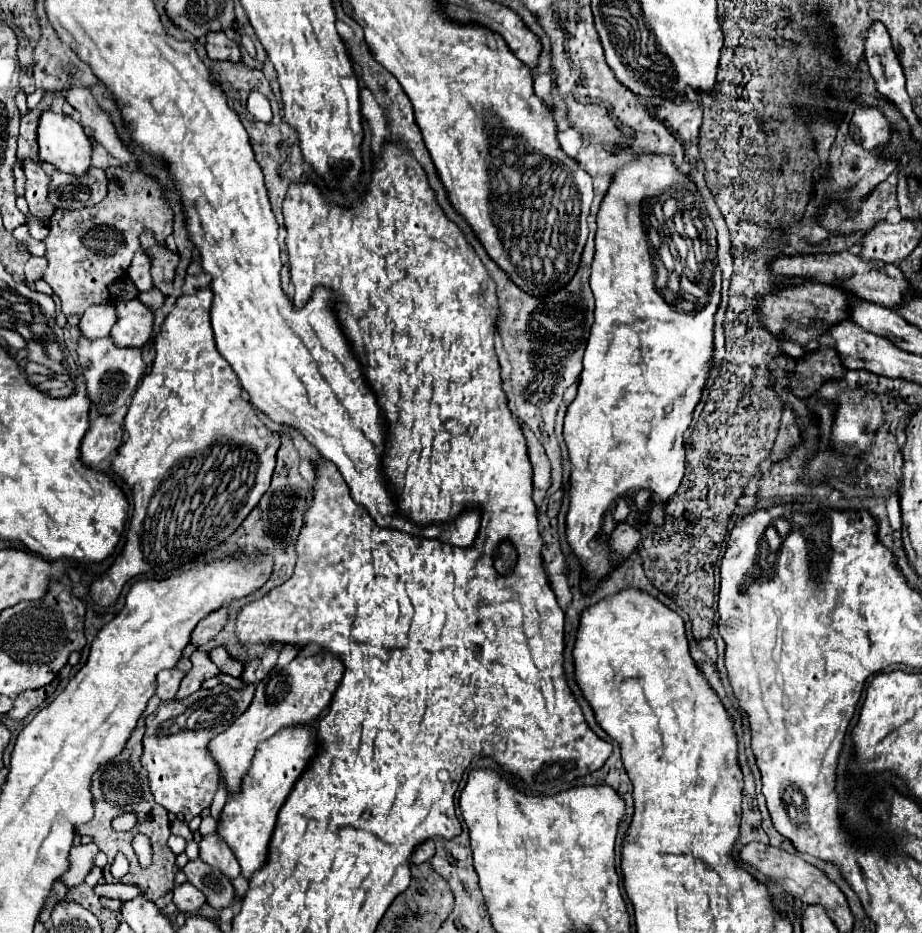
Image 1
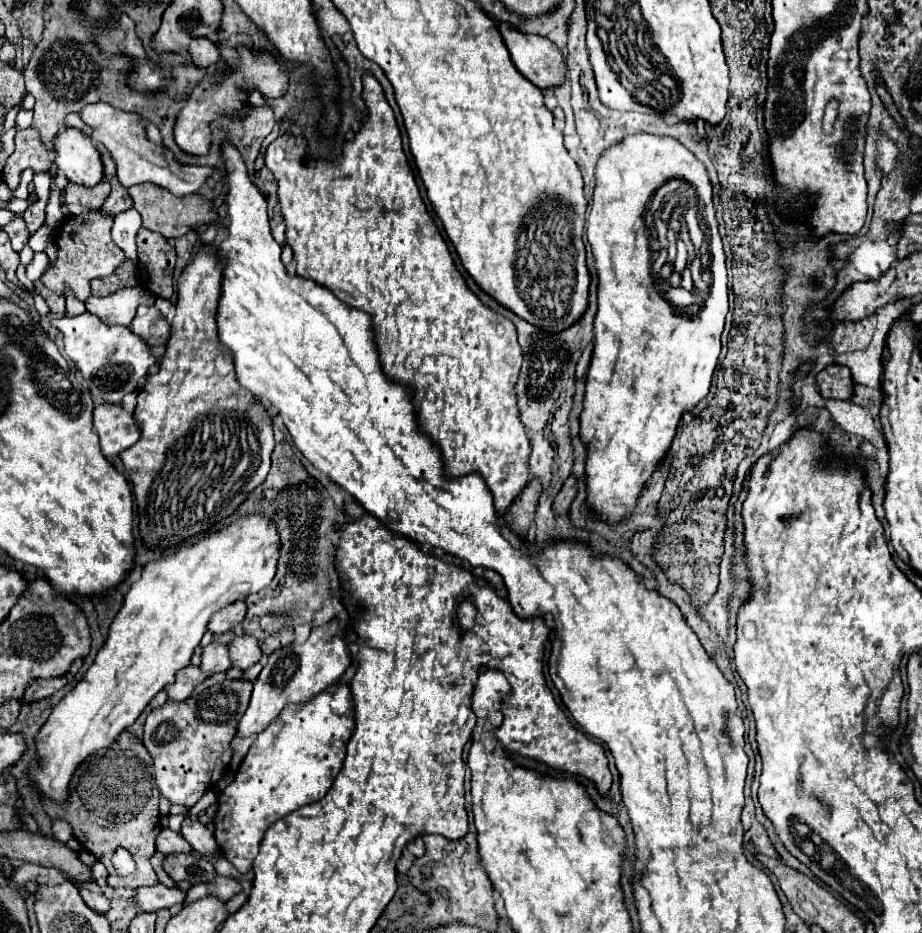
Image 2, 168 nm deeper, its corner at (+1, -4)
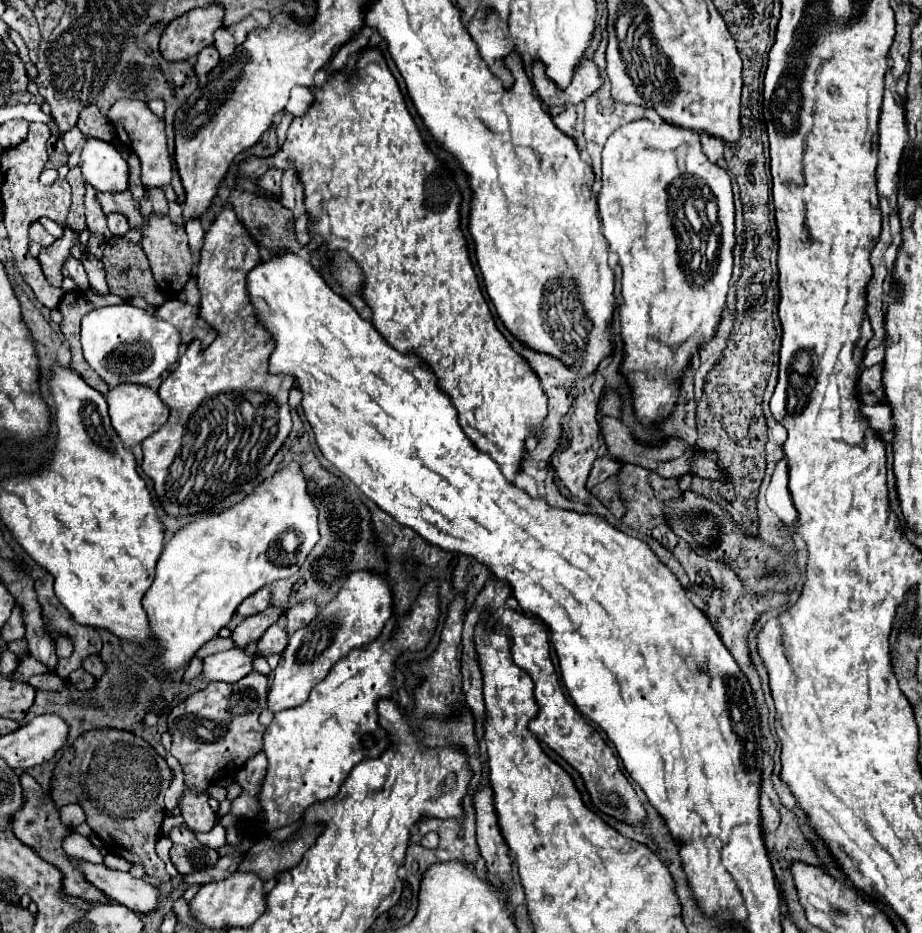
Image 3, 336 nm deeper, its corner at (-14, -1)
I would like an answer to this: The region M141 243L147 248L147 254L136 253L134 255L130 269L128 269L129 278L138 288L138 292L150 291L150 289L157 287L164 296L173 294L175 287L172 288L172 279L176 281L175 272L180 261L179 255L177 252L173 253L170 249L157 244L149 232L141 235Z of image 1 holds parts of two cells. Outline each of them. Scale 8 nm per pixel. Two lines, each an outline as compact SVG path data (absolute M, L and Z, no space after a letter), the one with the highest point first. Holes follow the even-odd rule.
M149 232L141 235L142 246L147 248L147 254L151 258L151 276L154 287L162 291L164 296L173 294L172 279L176 281L176 268L179 265L179 255L170 249L160 246Z
M136 253L133 257L128 276L138 288L138 292L150 291L154 288L151 276L151 258L148 254Z

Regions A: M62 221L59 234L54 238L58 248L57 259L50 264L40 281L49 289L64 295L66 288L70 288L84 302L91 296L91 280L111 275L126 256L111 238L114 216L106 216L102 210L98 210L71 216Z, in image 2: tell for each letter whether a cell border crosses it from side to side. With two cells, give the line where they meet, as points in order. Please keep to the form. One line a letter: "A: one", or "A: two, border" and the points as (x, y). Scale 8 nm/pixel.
A: one

